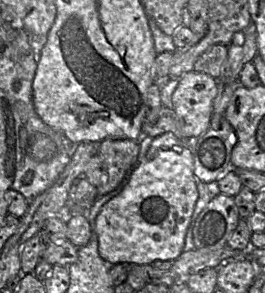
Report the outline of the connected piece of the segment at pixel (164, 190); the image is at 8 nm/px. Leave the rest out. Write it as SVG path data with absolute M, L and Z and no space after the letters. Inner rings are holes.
M166 132L153 139L151 145L129 182L122 191L106 202L96 217L98 251L109 265L149 265L156 260L176 260L184 251L185 237L198 199L192 151L173 133Z

